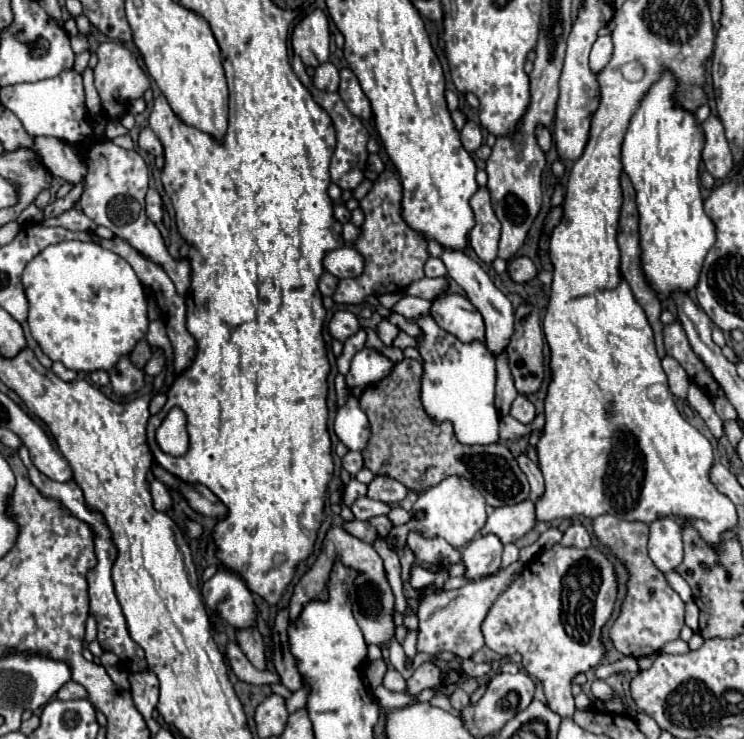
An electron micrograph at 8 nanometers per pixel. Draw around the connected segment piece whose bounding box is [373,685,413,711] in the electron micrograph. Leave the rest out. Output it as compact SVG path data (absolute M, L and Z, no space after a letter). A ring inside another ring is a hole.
M379 685L375 691L373 691L373 695L377 697L377 701L389 711L389 709L401 709L401 707L405 707L405 705L409 705L413 699L409 697L409 695L405 695L405 693L393 693L393 691L389 691L389 689L385 689L383 685Z

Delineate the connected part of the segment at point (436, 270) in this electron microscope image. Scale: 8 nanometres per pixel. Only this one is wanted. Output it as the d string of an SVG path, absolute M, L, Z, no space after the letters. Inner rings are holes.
M429 257L425 263L425 277L445 277L445 275L447 275L447 269L445 269L443 261Z

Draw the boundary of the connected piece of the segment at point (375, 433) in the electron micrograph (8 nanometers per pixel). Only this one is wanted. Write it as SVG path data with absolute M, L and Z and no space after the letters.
M403 359L387 377L363 391L359 405L371 425L369 443L361 451L365 467L389 469L391 477L399 477L399 481L415 493L421 493L429 485L441 483L449 475L461 475L475 487L483 489L483 497L491 507L515 505L529 499L527 477L505 445L461 445L453 435L451 423L445 421L437 425L425 415L419 399L419 379L421 363L415 359Z

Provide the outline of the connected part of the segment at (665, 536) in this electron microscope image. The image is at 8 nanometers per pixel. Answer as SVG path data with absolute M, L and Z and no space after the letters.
M673 517L649 523L649 557L663 573L673 571L683 561L681 527Z

